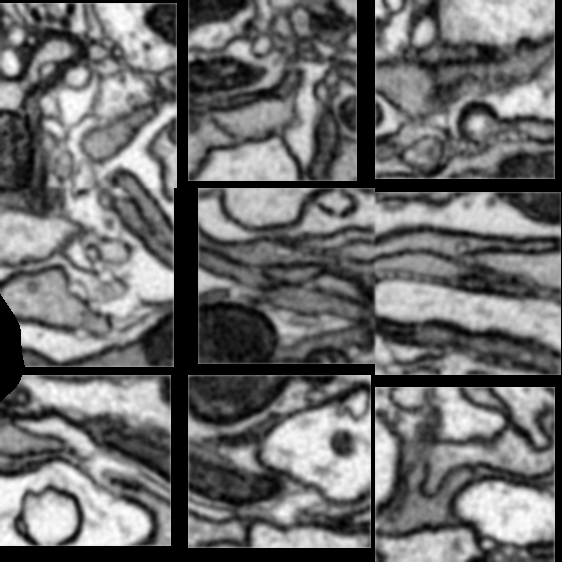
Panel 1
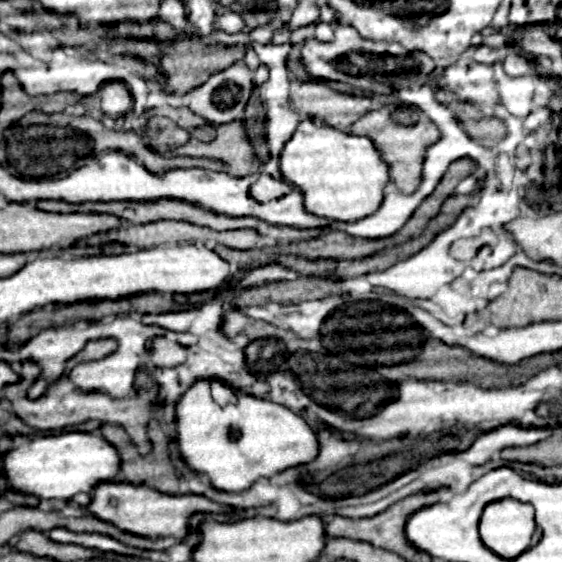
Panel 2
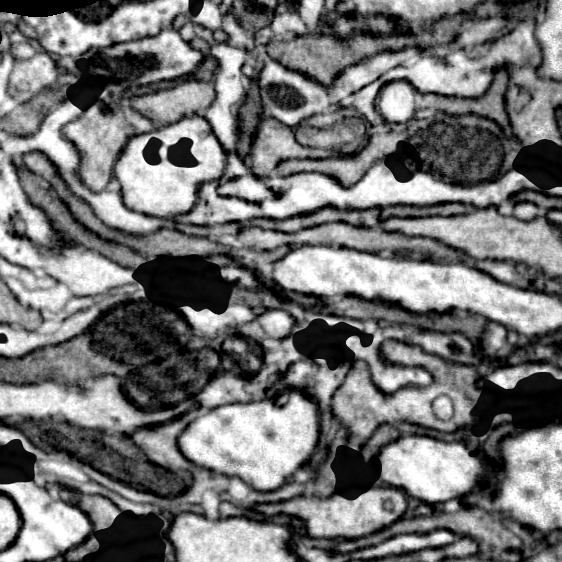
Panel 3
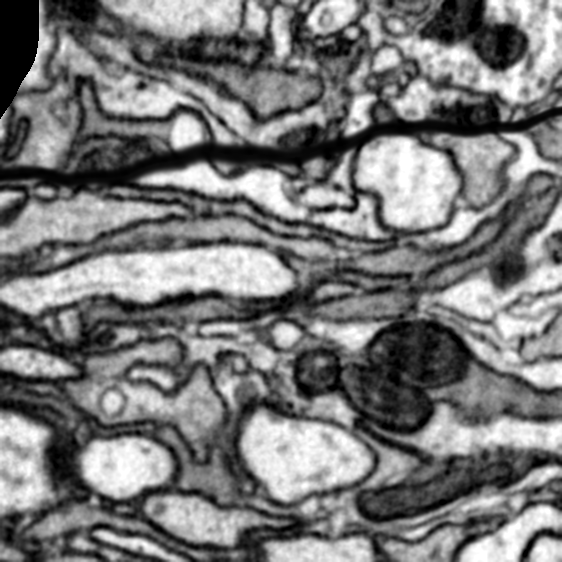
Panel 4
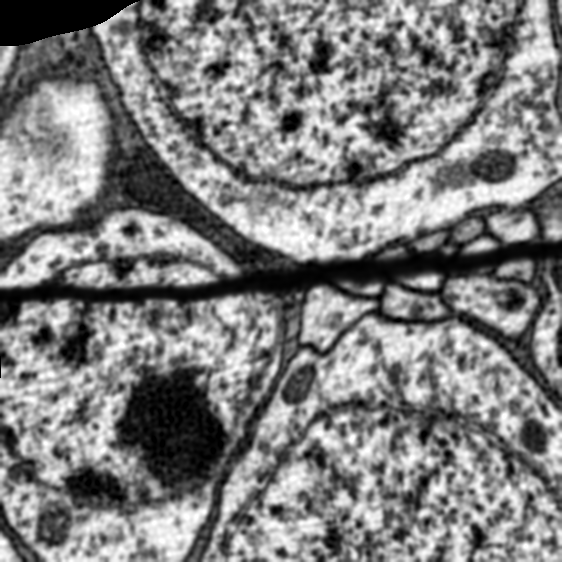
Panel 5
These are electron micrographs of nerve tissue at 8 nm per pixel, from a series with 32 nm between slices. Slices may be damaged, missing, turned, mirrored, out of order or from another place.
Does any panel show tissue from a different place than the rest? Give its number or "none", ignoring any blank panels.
5

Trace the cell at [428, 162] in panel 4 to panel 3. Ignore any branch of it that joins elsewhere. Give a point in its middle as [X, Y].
[159, 171]

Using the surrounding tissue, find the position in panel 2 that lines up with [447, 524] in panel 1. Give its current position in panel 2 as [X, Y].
[122, 481]

